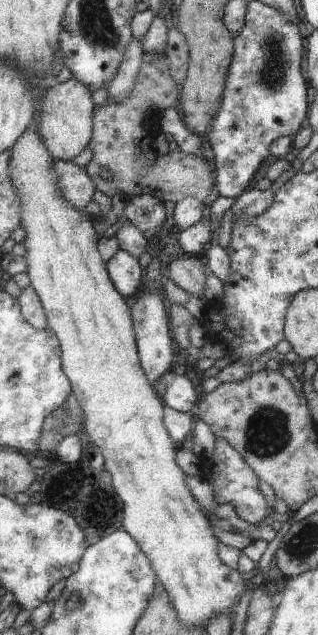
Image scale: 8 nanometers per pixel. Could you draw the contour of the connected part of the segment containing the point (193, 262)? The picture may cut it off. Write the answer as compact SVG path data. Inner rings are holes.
M183 254L183 257L175 259L169 268L169 275L173 281L186 289L191 295L203 297L207 285L206 265L197 256Z

